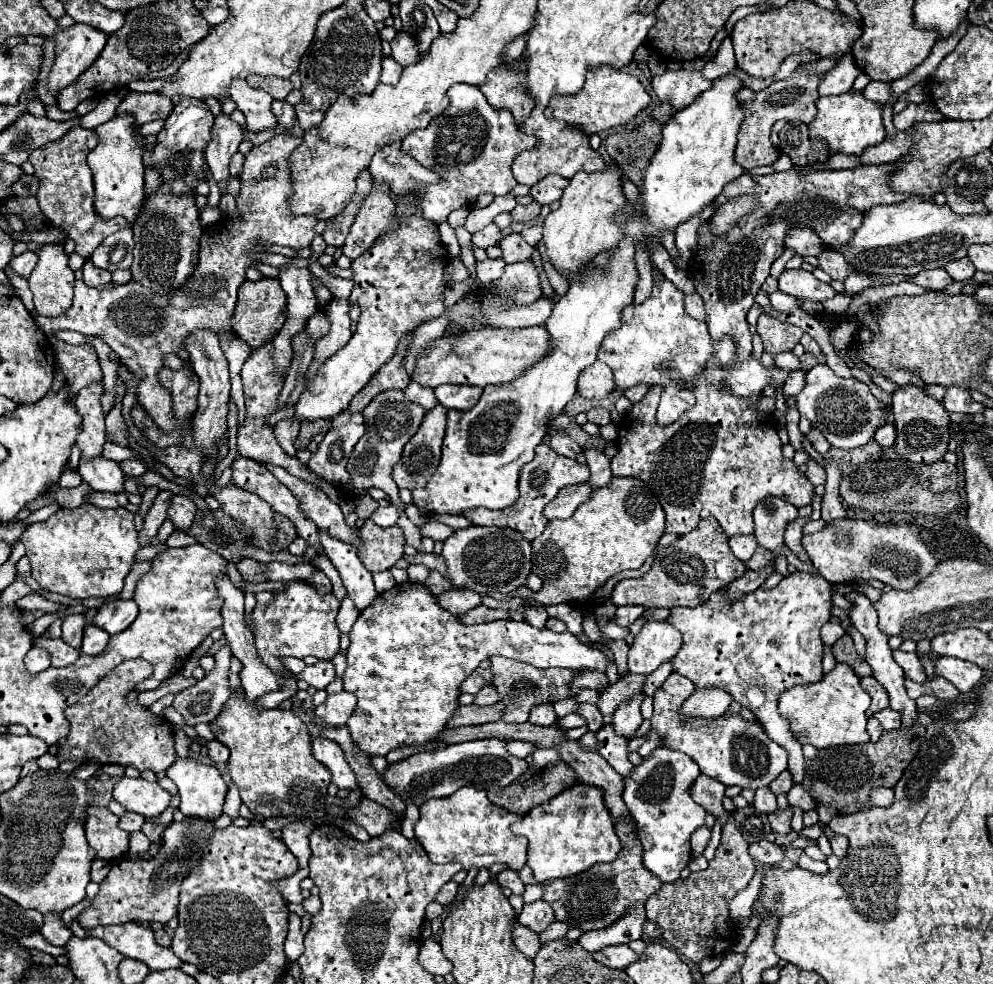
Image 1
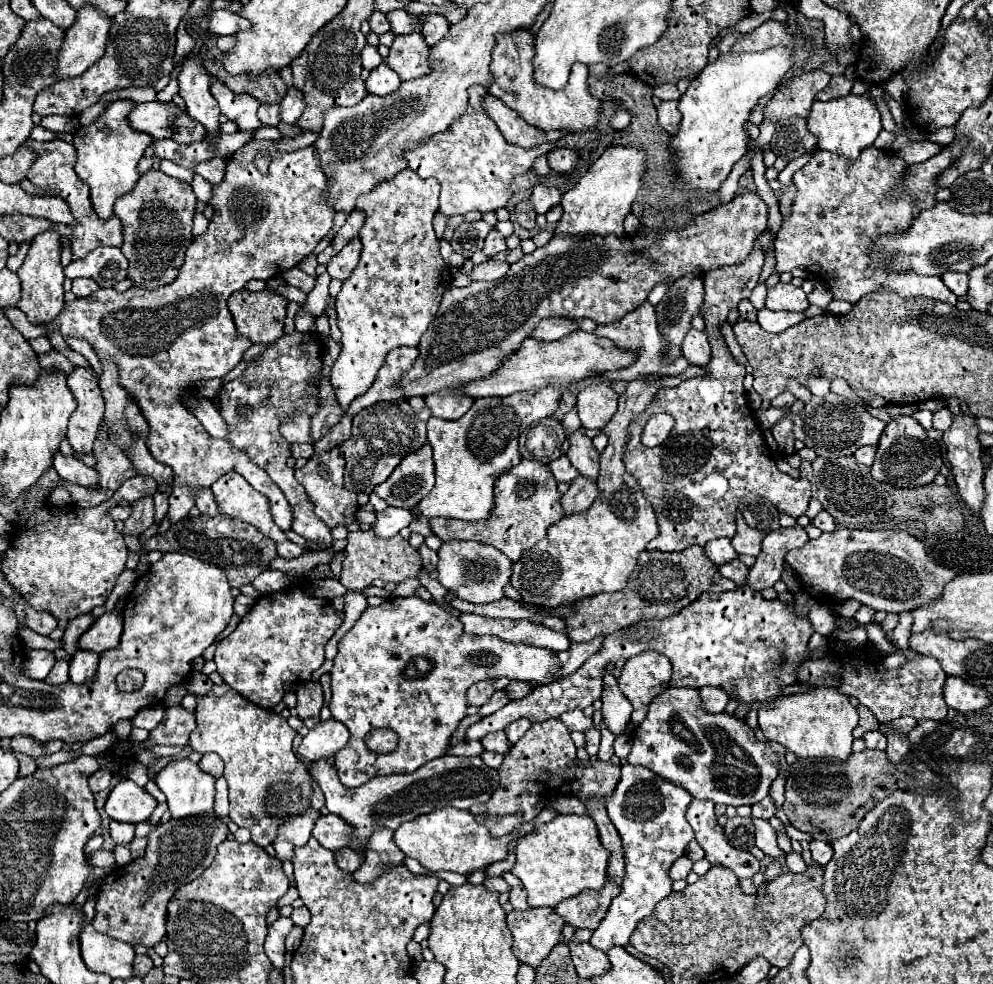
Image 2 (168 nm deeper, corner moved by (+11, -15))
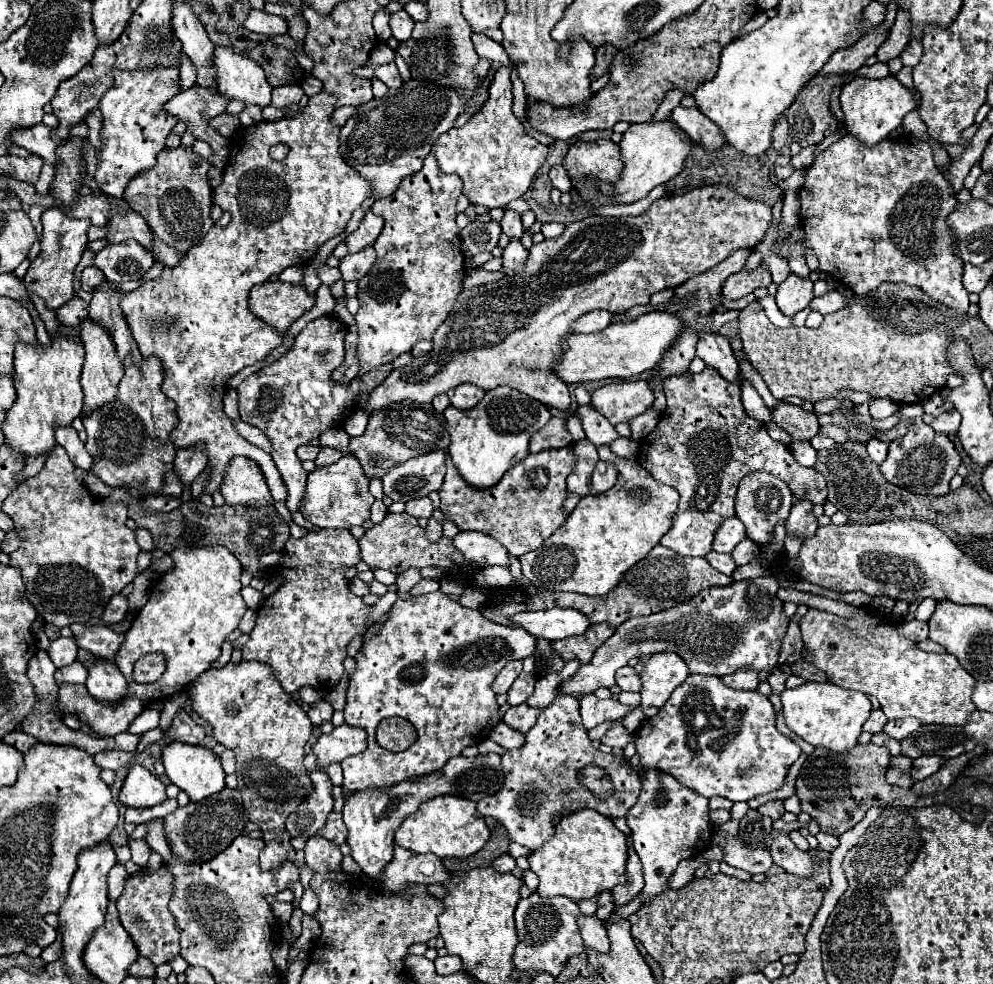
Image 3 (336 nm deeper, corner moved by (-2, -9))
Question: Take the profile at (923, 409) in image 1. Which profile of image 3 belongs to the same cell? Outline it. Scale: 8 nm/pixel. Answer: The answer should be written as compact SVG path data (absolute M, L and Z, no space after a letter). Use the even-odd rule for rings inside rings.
M921 417L909 421L907 435L889 443L887 459L881 463L881 473L887 481L899 487L913 487L913 493L921 495L945 495L949 493L949 481L957 473L961 457L955 451L951 439L945 433L933 431L931 425L925 425Z

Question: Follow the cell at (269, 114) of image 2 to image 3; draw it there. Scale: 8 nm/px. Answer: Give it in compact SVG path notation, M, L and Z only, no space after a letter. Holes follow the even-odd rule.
M283 85L283 87L275 87L273 89L273 99L271 99L271 107L275 109L289 109L291 105L299 103L303 97L303 89L299 85Z

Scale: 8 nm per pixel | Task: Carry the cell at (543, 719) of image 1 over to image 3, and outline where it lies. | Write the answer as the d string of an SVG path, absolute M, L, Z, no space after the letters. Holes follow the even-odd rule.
M523 703L523 705L511 707L511 709L503 715L503 721L505 721L509 727L521 731L521 733L527 733L527 731L537 723L539 713L541 713L539 707L531 707L531 705Z

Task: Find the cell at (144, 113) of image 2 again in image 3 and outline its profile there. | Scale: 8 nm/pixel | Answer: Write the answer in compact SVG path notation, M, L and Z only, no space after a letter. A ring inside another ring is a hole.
M193 85L187 91L177 93L173 99L169 99L163 105L165 115L173 115L179 121L187 121L187 133L193 137L201 137L207 141L213 149L213 165L223 169L229 157L229 145L225 145L225 139L211 131L209 119L217 117L225 111L225 105L229 99L225 95L211 95L207 89L201 89L199 85Z

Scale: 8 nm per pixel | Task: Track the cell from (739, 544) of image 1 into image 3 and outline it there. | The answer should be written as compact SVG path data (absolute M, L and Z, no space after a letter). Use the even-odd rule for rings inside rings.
M737 517L723 521L723 525L715 533L713 541L713 551L717 553L731 553L741 541L745 539L745 527Z

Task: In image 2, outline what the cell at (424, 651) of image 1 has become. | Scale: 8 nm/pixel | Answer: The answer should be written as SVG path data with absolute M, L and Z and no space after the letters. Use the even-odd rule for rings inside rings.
M416 595L386 599L378 607L366 607L356 625L340 639L338 655L334 657L332 699L328 703L332 717L350 729L348 745L334 755L338 779L346 787L360 787L378 775L414 773L424 763L446 755L450 737L458 729L460 721L468 715L466 691L470 685L482 679L522 679L548 683L560 669L556 653L524 643L508 643L492 635L468 635L462 629L458 617L450 615L434 601L424 601ZM374 727L390 727L398 733L398 747L392 753L378 755L366 749L364 737Z

